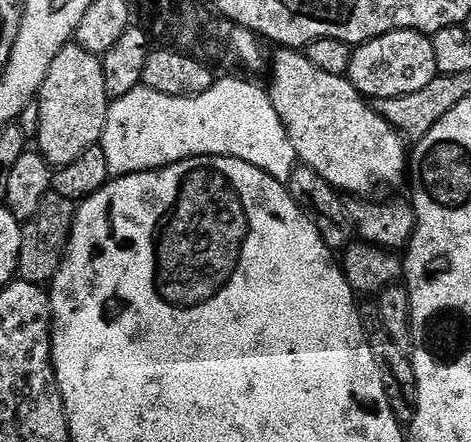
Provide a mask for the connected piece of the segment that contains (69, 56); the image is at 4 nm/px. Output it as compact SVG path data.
M70 43L55 55L55 63L51 63L51 71L47 71L47 79L43 79L41 92L37 94L39 107L39 127L35 138L36 148L50 167L60 167L67 163L75 163L83 151L100 142L103 127L107 119L107 111L111 98L107 95L107 83L103 83L103 67L98 54L87 51L82 45Z

